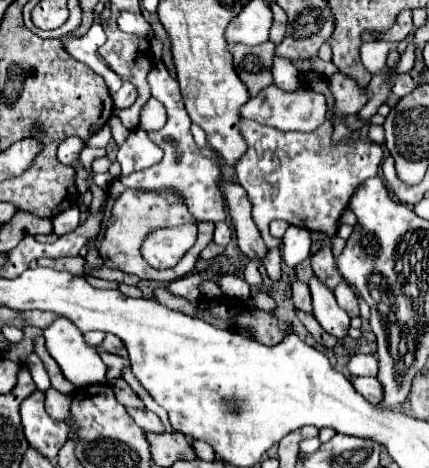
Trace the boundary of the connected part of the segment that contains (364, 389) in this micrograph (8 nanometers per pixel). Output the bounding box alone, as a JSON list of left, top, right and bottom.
[351,377,381,403]

